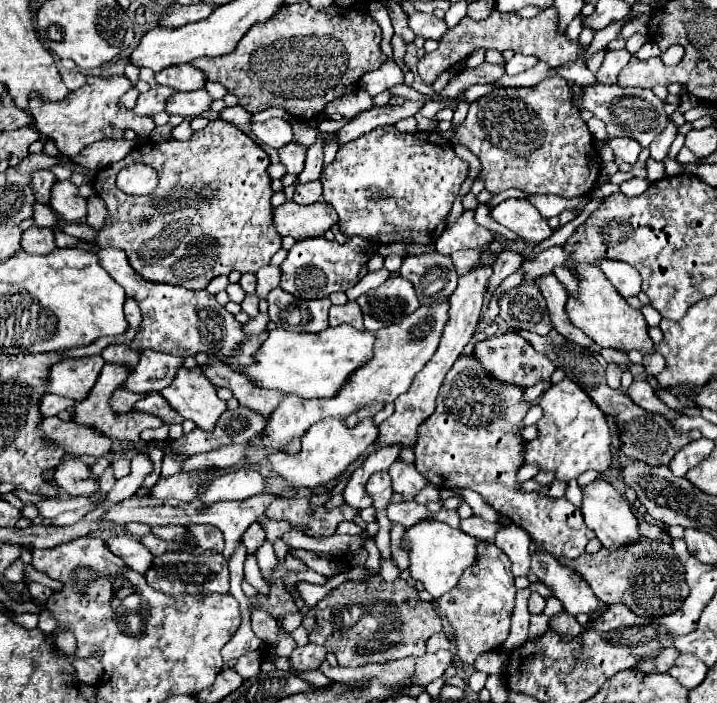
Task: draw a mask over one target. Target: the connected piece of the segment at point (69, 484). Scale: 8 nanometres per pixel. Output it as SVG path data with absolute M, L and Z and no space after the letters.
M64 459L62 465L56 467L54 479L64 489L64 493L72 497L78 497L78 495L90 497L92 493L98 491L96 477L92 475L90 467L80 459Z

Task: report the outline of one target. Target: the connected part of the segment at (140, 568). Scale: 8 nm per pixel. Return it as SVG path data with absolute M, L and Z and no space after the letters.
M114 535L114 537L106 539L106 547L138 573L146 573L148 567L152 565L154 555L136 537Z

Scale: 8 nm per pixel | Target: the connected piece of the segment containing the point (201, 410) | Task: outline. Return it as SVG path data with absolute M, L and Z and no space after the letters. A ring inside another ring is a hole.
M180 369L170 387L162 389L164 399L176 409L184 419L196 423L202 431L212 431L216 421L226 411L226 401L216 395L216 387L194 369Z

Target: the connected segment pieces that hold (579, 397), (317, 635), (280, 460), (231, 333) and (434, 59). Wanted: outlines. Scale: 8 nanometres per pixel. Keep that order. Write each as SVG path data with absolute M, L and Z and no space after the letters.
M564 377L560 383L554 383L544 391L540 407L544 409L544 417L538 421L540 435L526 443L526 463L538 463L542 471L556 471L556 479L560 481L576 479L586 469L604 473L610 467L610 429L606 417L594 401L576 383L572 383L572 379Z
M374 575L366 581L342 583L308 611L302 625L308 629L310 641L326 645L342 667L360 667L412 655L422 657L430 635L442 629L442 619L432 603L420 601L418 591L408 581L386 583L380 575Z
M322 419L304 433L302 451L298 455L290 457L276 451L276 455L270 455L268 459L274 473L284 477L292 487L320 487L338 479L338 475L376 441L378 433L374 419L362 419L356 427L348 427L344 419Z
M100 249L98 253L100 265L110 273L110 277L126 289L126 295L134 299L142 311L142 325L130 343L132 349L154 349L178 357L188 357L196 353L218 355L226 365L244 367L244 363L252 363L252 355L256 355L256 347L264 343L264 333L246 335L242 331L242 323L234 319L208 291L190 291L176 285L152 283L142 279L136 271L132 271L124 251L120 249Z
M548 7L546 11L538 13L532 19L520 19L516 13L500 13L500 11L494 11L484 21L474 21L470 17L464 17L454 29L450 29L444 35L444 39L440 41L440 47L436 51L426 53L418 61L418 73L424 79L424 83L430 85L442 71L450 69L452 65L456 65L458 61L468 57L474 49L498 49L498 51L512 49L512 51L520 51L522 55L534 55L540 61L544 61L548 67L562 67L580 57L582 45L578 41L568 39L566 33L560 35L560 31L556 31L556 27L558 27L556 7Z

